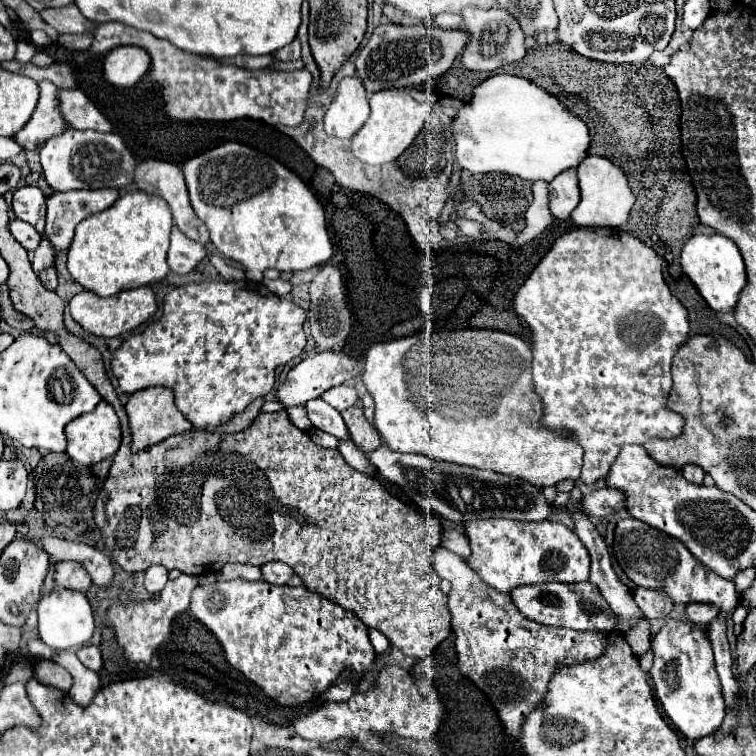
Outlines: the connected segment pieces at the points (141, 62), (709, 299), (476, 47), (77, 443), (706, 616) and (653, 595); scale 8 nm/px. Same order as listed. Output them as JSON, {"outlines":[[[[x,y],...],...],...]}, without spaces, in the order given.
{"outlines":[[[[116,47],[104,57],[104,75],[116,87],[132,87],[150,67],[150,55],[140,47]]],[[[720,233],[712,235],[692,235],[680,257],[684,273],[690,277],[690,281],[696,285],[700,295],[706,299],[706,303],[714,311],[732,311],[740,291],[746,285],[746,269],[744,269],[744,259],[736,247],[734,241]]],[[[466,7],[462,9],[464,17],[464,29],[470,33],[470,41],[462,53],[462,65],[472,71],[486,71],[494,73],[506,63],[520,61],[526,55],[526,37],[520,29],[520,23],[504,9],[492,7],[492,9],[478,9],[478,7]]],[[[102,399],[92,413],[76,417],[66,425],[68,447],[66,453],[70,459],[82,465],[94,465],[102,459],[112,457],[122,441],[120,419],[110,403]]],[[[690,603],[686,605],[686,619],[694,625],[708,625],[718,615],[718,607],[708,603]]],[[[636,587],[634,589],[634,601],[638,603],[638,607],[644,611],[644,615],[648,619],[662,619],[672,611],[672,599],[666,593],[656,593],[654,589],[644,589],[644,587]]]]}

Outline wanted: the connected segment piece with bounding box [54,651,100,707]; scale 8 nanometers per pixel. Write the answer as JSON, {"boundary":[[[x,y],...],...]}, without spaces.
{"boundary":[[[72,651],[54,653],[54,661],[60,663],[74,677],[74,685],[70,689],[70,697],[74,699],[74,703],[78,703],[82,707],[90,705],[92,699],[94,699],[94,695],[100,689],[98,673],[92,671],[92,669],[88,669],[88,667],[84,667]]]}

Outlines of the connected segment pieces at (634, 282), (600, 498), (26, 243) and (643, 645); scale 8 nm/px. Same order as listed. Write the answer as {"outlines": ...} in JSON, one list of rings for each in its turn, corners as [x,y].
{"outlines":[[[[580,227],[574,231],[568,231],[564,235],[560,235],[554,245],[550,247],[550,251],[546,253],[546,277],[542,277],[542,281],[530,281],[530,277],[524,281],[524,285],[516,291],[514,295],[514,311],[524,317],[524,321],[530,325],[532,329],[532,377],[534,377],[534,387],[536,393],[540,395],[542,403],[544,403],[544,425],[558,429],[564,427],[570,433],[574,433],[574,437],[578,439],[578,443],[584,447],[584,467],[582,467],[582,475],[580,479],[584,483],[594,483],[598,479],[604,479],[610,465],[614,463],[618,451],[622,445],[628,443],[638,443],[644,445],[646,441],[654,439],[654,437],[678,437],[682,431],[682,417],[672,413],[666,407],[668,401],[668,393],[672,389],[672,377],[670,377],[670,363],[678,351],[678,347],[688,339],[686,331],[688,331],[688,311],[686,307],[670,293],[670,287],[666,285],[666,281],[662,279],[662,259],[644,243],[640,243],[636,237],[628,235],[626,231],[620,229],[606,229],[606,227]]],[[[610,487],[596,489],[582,497],[580,509],[584,509],[584,513],[588,513],[588,517],[594,517],[594,519],[608,517],[610,513],[624,509],[624,493]]],[[[12,219],[10,221],[10,233],[14,235],[14,239],[26,249],[26,251],[34,251],[38,245],[38,233],[32,225],[20,221],[20,219]]],[[[648,621],[636,625],[632,629],[632,633],[626,633],[626,641],[632,647],[632,651],[636,653],[636,657],[646,653],[650,649],[650,625],[648,625]]]]}

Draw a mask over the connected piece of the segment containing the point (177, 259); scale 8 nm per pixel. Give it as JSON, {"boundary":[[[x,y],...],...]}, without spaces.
{"boundary":[[[172,227],[170,235],[170,249],[168,249],[168,265],[172,273],[186,275],[194,271],[200,261],[208,257],[208,251],[204,245],[188,239],[178,227]]]}

